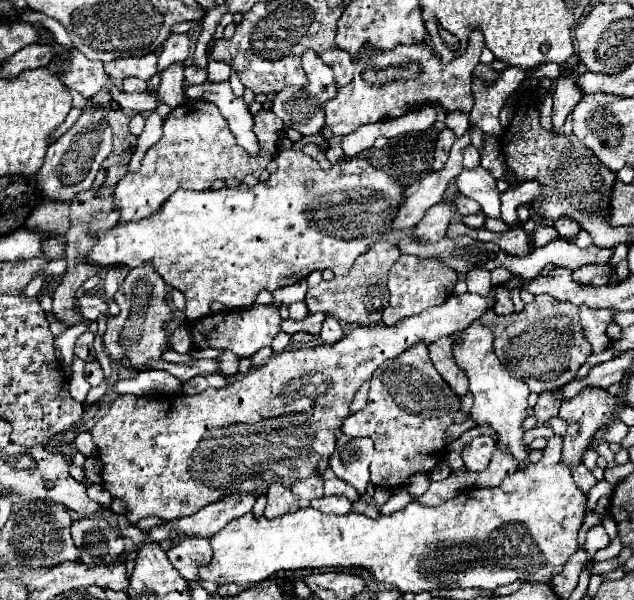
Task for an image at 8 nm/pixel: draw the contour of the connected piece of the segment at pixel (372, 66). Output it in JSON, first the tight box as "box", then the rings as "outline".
{"box":[322,30,484,136],"outline":[[[476,30],[470,34],[468,48],[462,56],[454,58],[448,66],[442,66],[436,52],[424,46],[396,46],[390,52],[370,52],[366,50],[356,58],[358,76],[344,88],[338,90],[336,98],[324,102],[322,110],[326,114],[326,126],[332,136],[348,136],[364,124],[374,124],[380,120],[398,118],[422,104],[442,104],[448,112],[462,110],[470,112],[474,98],[470,90],[472,72],[480,62],[480,52],[484,48],[484,38]]]}

